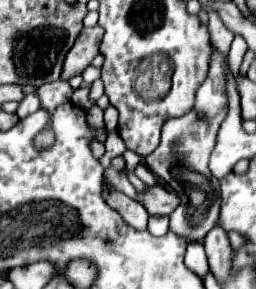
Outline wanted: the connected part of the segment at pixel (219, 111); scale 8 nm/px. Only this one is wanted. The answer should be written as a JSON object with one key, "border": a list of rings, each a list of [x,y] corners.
{"border":[[[215,49],[211,55],[207,79],[197,89],[193,109],[183,117],[169,119],[163,125],[159,147],[145,157],[147,167],[181,197],[181,205],[171,213],[169,227],[173,233],[185,237],[187,241],[203,241],[219,217],[221,191],[217,177],[209,177],[209,157],[217,141],[217,129],[229,111],[225,93],[227,73],[227,55]]]}

